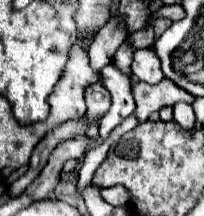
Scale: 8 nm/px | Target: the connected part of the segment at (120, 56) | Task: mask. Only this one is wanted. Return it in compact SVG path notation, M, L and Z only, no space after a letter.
M122 42L120 48L116 50L114 58L112 58L112 64L122 70L126 76L132 76L132 64L128 64L128 42Z

